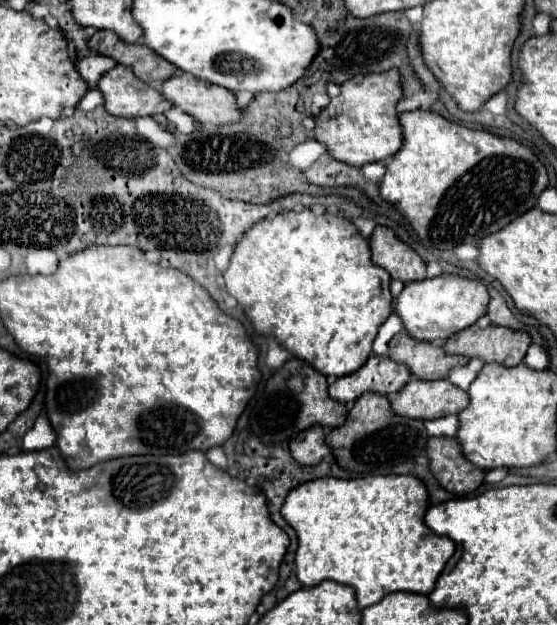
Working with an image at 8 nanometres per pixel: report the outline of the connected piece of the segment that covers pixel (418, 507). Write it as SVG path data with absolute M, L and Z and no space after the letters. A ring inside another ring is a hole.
M368 476L368 478L354 478L354 480L340 480L340 478L320 478L320 480L312 480L308 484L300 484L298 488L294 488L284 504L282 504L282 518L296 530L298 536L298 550L296 550L296 576L300 580L302 586L316 586L322 580L334 580L346 586L352 586L356 590L356 600L358 600L358 608L366 608L376 604L378 600L382 600L386 594L390 592L414 592L414 594L430 594L434 590L436 578L440 576L442 568L446 566L448 558L454 554L454 542L446 540L442 536L436 536L426 524L424 524L424 512L428 508L428 492L426 486L414 478L414 476Z

